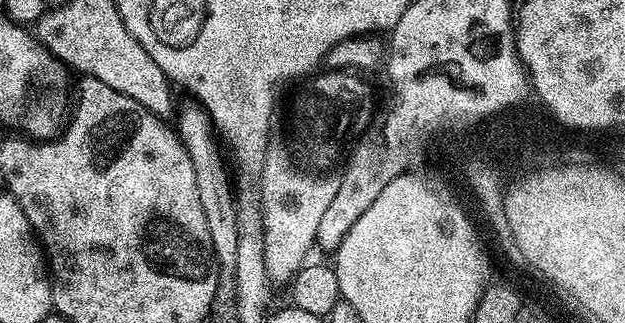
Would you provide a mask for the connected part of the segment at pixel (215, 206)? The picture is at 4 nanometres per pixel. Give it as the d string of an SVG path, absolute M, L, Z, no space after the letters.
M196 102L180 108L181 105L175 112L175 131L191 158L191 166L195 170L195 186L199 190L199 203L203 205L203 215L207 218L207 230L211 230L213 253L219 265L217 300L232 301L235 296L235 258L239 255L239 205L235 199L235 188L231 182L229 185L229 172L221 157L222 145L215 135L212 117Z

